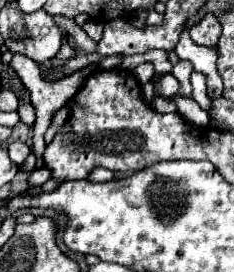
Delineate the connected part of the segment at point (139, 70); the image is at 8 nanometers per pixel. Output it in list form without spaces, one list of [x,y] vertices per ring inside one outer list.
[[[143,62],[133,70],[133,76],[137,78],[139,84],[147,84],[153,78],[153,74],[155,74],[155,68],[151,62]]]

